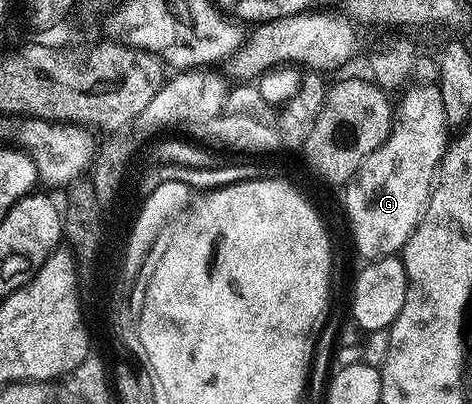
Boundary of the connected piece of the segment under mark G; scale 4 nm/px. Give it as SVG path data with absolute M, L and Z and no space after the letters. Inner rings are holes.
M436 84L412 85L401 95L401 102L396 102L393 115L393 129L389 138L382 143L359 167L353 180L344 186L345 217L349 220L349 229L353 232L353 245L357 253L366 262L377 261L381 257L392 257L404 250L407 239L417 230L421 216L429 206L429 194L433 191L437 166L445 154L445 128L447 122L443 115L443 95Z

